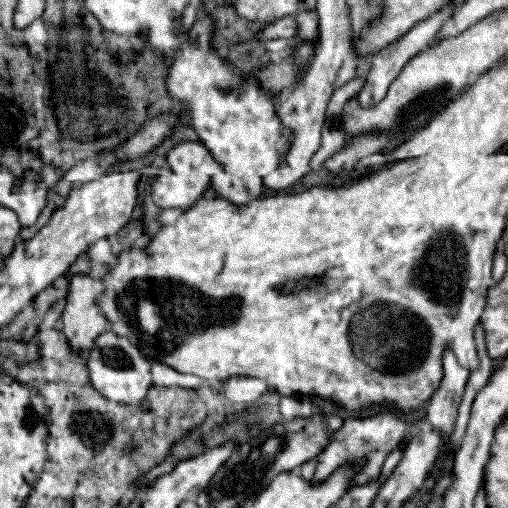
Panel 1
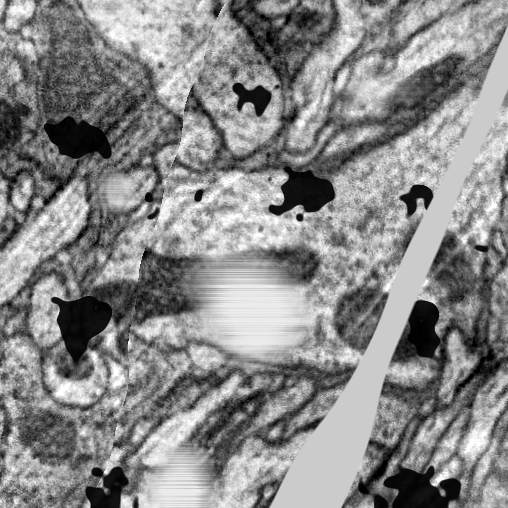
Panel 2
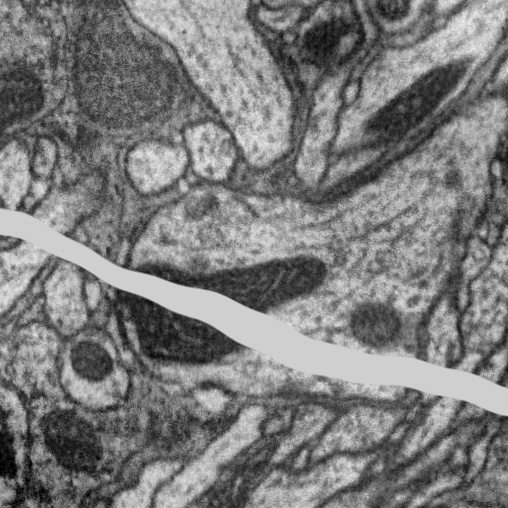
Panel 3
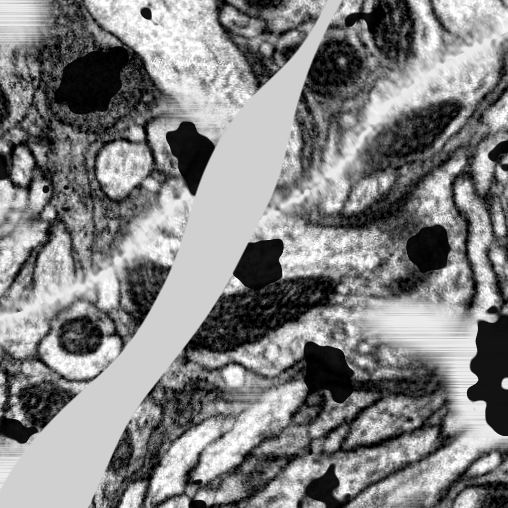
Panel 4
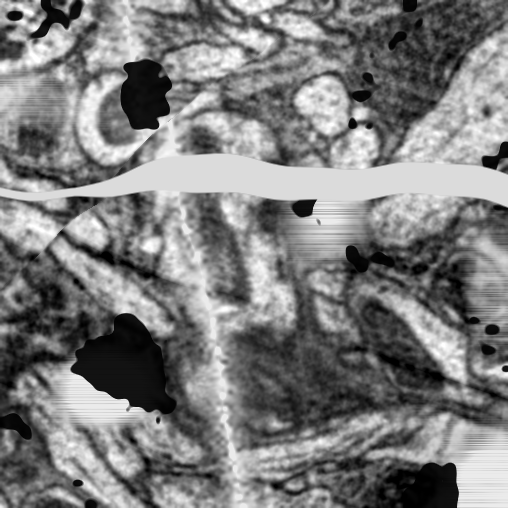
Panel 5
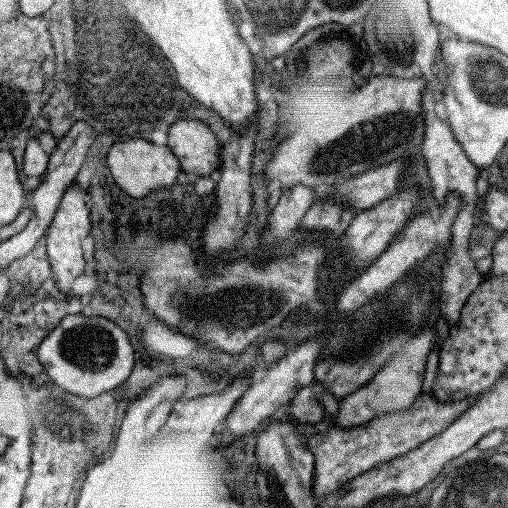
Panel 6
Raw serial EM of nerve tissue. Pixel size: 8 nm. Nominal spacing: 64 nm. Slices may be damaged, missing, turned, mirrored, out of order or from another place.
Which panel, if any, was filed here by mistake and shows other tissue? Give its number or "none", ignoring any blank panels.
none

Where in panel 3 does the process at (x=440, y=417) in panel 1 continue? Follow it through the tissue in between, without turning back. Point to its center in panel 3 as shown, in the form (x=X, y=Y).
(x=443, y=348)

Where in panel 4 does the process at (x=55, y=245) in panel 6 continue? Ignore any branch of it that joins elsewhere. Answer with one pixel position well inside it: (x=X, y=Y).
(x=55, y=272)

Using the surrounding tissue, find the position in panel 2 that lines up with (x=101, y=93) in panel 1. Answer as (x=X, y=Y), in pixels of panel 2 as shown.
(x=96, y=98)

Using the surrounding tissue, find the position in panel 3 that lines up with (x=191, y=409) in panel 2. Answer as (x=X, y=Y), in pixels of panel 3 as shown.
(x=201, y=462)

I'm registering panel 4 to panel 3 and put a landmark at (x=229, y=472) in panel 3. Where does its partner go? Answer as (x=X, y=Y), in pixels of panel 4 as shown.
(x=253, y=453)

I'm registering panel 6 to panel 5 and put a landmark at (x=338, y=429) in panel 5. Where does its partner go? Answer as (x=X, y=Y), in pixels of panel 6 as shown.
(x=443, y=214)

